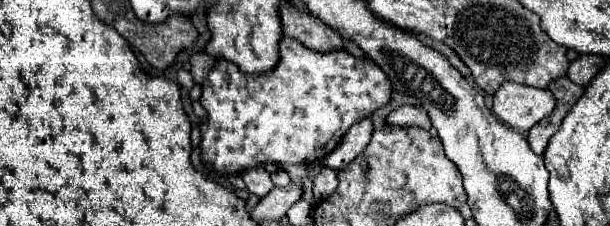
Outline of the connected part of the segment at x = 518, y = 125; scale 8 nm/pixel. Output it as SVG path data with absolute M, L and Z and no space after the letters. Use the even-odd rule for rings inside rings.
M503 83L493 95L493 113L519 133L529 131L537 121L547 117L555 99L547 89L535 89L519 83Z

